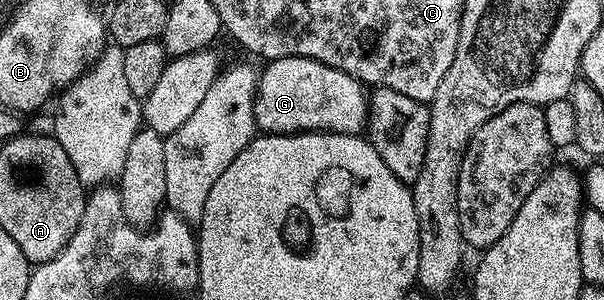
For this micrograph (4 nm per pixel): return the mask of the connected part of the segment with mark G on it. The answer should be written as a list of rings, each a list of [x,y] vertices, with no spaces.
[[[300,56],[273,60],[265,67],[260,73],[254,102],[255,124],[260,131],[272,135],[331,131],[357,136],[366,129],[369,96],[364,85],[352,75]]]

